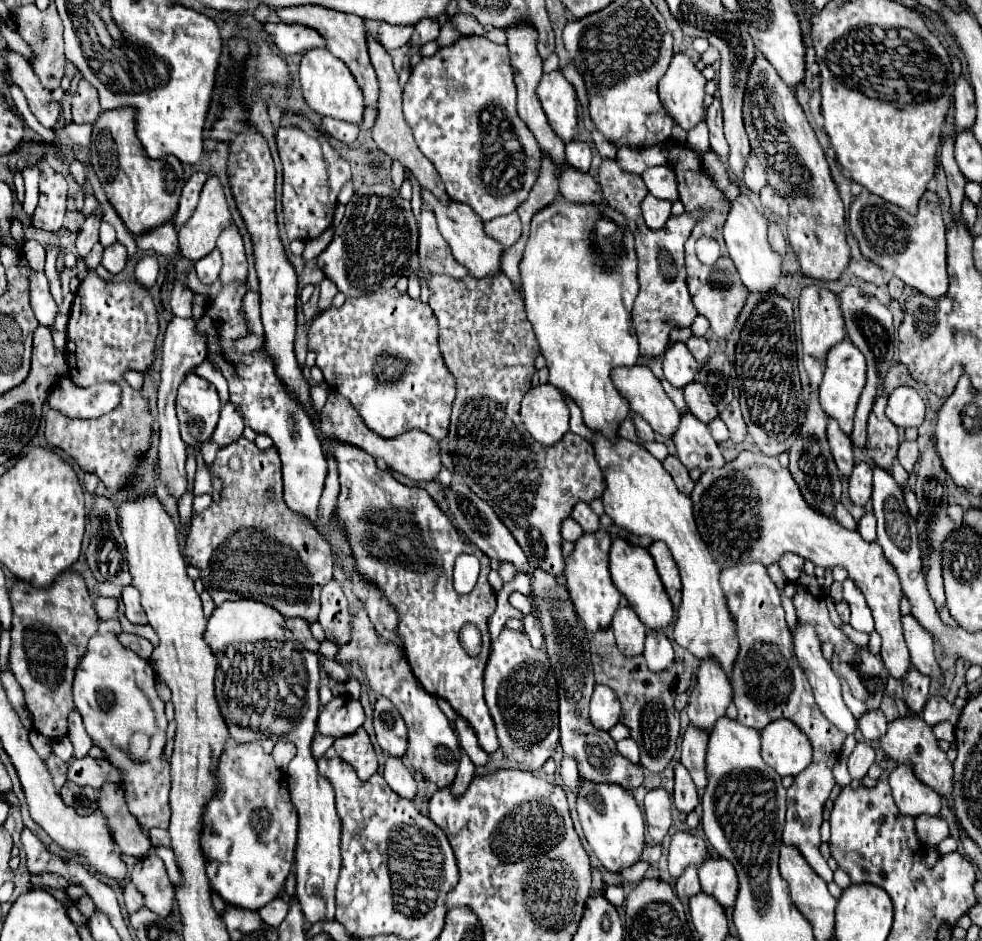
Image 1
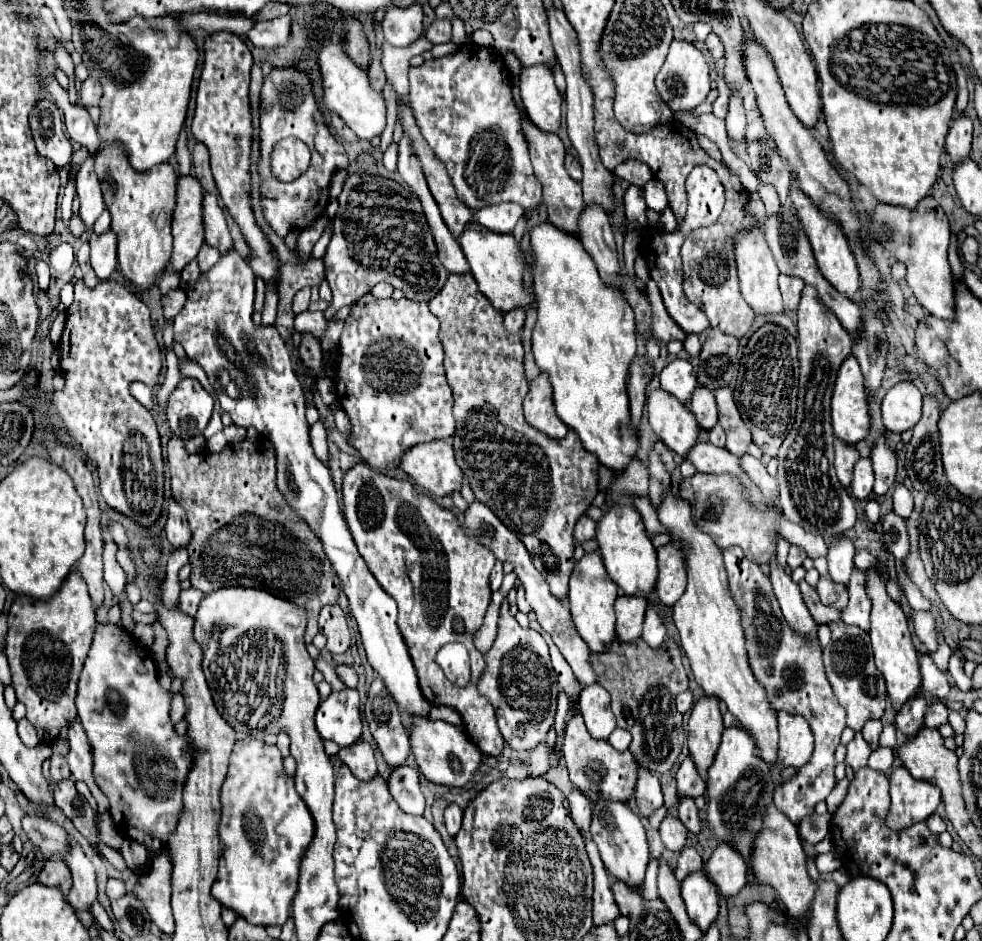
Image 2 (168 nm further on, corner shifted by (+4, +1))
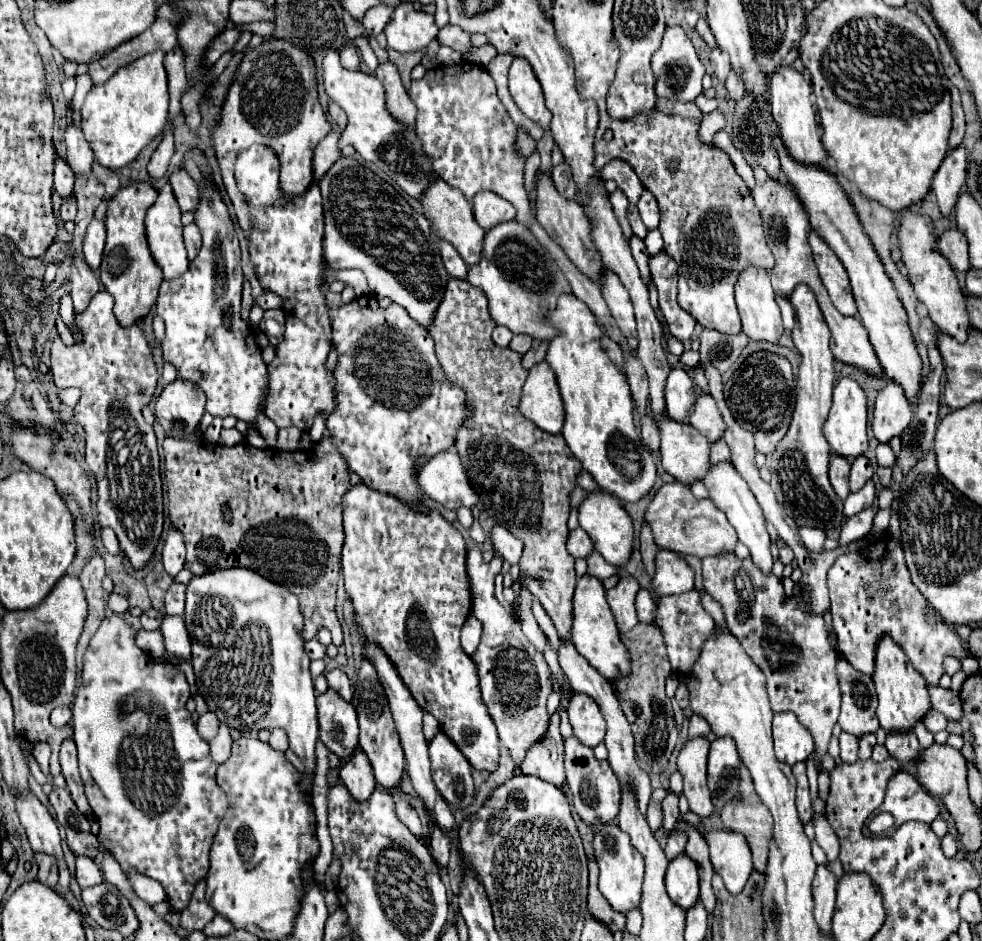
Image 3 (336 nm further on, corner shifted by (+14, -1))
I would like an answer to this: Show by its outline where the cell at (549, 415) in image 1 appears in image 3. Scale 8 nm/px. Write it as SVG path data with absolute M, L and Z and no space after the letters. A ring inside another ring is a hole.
M546 362L536 364L524 382L520 412L548 434L560 434L564 408L556 386L556 376Z

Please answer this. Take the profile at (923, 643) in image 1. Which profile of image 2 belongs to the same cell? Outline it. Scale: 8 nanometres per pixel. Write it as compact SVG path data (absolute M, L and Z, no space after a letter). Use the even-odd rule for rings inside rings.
M920 656L920 670L922 670L922 680L924 680L924 692L930 692L936 698L946 698L950 692L950 682L948 678L936 668L930 656Z

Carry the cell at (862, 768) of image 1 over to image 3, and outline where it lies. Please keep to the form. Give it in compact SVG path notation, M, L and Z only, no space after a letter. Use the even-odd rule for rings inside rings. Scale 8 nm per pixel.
M840 734L840 758L848 764L858 760L858 738L852 734Z

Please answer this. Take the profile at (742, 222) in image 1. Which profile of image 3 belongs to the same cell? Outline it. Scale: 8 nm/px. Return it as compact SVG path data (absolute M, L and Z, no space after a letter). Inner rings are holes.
M748 266L744 272L740 272L740 278L734 286L736 292L736 304L738 312L742 318L742 330L752 338L752 340L768 340L768 342L778 342L784 326L782 326L782 316L780 310L774 302L774 290L770 286L770 276L764 268Z

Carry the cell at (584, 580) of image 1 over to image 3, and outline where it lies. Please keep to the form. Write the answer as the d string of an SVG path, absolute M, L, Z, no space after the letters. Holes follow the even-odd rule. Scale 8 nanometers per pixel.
M590 574L578 576L576 592L574 592L574 600L572 600L572 606L574 606L574 610L572 610L572 642L574 642L576 650L590 662L590 666L594 666L604 678L616 680L618 676L628 674L630 662L628 662L628 650L620 642L620 634L618 634L614 616L606 604L604 592L606 590L596 576L590 576Z

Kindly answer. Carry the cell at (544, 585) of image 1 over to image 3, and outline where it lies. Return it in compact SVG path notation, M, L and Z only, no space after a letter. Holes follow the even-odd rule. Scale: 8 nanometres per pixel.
M570 736L564 740L564 768L566 768L566 784L570 788L572 804L578 816L590 826L612 822L620 812L622 790L610 764L606 760L598 760L592 748L580 744L576 736Z

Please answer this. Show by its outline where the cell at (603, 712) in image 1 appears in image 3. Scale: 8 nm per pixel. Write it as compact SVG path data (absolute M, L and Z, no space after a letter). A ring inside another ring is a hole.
M574 692L574 696L570 698L570 704L568 704L568 718L572 724L574 736L582 744L594 748L604 740L604 734L606 734L604 716L602 716L598 704L590 696Z

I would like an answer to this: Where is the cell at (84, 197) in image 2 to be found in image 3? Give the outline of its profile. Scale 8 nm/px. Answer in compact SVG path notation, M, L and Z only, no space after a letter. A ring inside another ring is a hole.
M74 124L68 126L64 140L66 140L66 162L70 170L80 178L88 178L92 172L94 156L92 156L92 148L82 136L82 130L76 128Z

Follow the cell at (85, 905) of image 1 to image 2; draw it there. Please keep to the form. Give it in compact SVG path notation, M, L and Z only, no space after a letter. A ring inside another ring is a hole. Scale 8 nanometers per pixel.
M50 856L44 862L44 866L42 866L40 874L38 874L38 882L44 884L44 886L56 886L56 888L60 888L60 892L64 896L68 896L70 886L72 886L72 882L70 882L70 870L64 864L64 860L58 858L58 856Z

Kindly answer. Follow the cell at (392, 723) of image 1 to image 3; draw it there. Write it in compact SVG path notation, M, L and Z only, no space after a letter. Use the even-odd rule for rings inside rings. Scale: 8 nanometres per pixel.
M368 660L362 662L360 672L358 672L358 682L354 686L354 694L352 694L352 706L358 712L358 724L360 724L360 748L364 750L364 754L368 756L372 768L374 768L374 776L376 782L390 790L394 786L400 784L400 778L406 770L406 760L404 760L404 752L402 752L402 744L398 738L398 732L394 728L392 722L392 714L388 708L388 700L384 694L384 688L372 668L372 664Z

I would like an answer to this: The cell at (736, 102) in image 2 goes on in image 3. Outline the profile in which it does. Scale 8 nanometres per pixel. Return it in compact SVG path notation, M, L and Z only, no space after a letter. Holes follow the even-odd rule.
M716 48L716 50L712 50L710 60L712 60L712 74L718 78L720 84L724 84L728 78L728 72L730 72L728 54L724 54L720 48Z

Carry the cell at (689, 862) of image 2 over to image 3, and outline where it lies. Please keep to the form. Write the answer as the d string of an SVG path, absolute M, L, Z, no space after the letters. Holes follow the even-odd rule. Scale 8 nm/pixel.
M672 832L670 838L668 838L668 844L664 848L664 854L668 856L668 860L674 860L676 856L684 854L684 846L686 846L686 836L680 834L680 832Z

